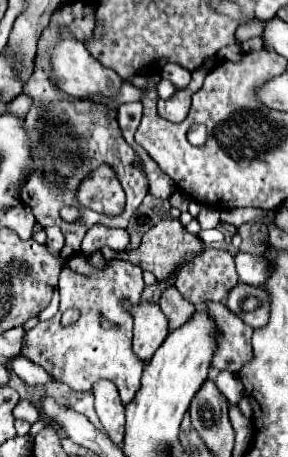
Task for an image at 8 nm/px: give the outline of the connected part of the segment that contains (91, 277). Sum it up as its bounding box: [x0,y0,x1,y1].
[23,252,145,404]

